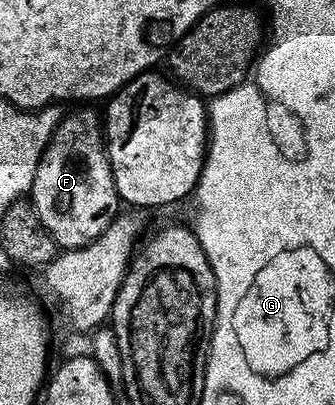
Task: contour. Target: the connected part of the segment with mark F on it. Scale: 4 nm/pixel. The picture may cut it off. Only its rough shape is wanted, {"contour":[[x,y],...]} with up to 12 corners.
{"contour":[[92,110],[61,116],[30,190],[41,230],[81,249],[122,209]]}

